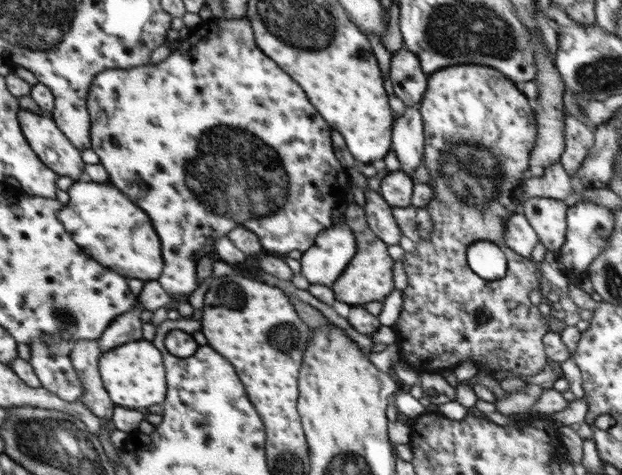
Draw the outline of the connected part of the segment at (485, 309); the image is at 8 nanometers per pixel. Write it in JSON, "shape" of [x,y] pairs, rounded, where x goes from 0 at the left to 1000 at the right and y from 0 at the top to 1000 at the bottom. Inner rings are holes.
{"shape":[[[725,139],[725,143],[712,143],[709,152],[699,152],[699,156],[688,158],[688,181],[686,194],[683,194],[683,202],[680,202],[678,213],[670,221],[672,229],[675,232],[680,257],[683,261],[682,265],[682,347],[691,358],[691,371],[693,371],[693,383],[688,383],[688,389],[693,389],[693,396],[698,400],[698,417],[695,417],[690,423],[690,429],[683,434],[683,438],[690,444],[691,457],[695,459],[693,467],[696,467],[695,474],[695,486],[691,493],[691,505],[683,505],[680,512],[669,512],[667,514],[667,533],[653,533],[650,535],[650,545],[646,547],[648,564],[651,577],[656,581],[658,598],[651,611],[648,611],[648,646],[645,648],[645,661],[641,661],[641,672],[638,674],[633,695],[638,699],[638,722],[641,722],[643,731],[643,758],[658,768],[659,775],[667,779],[670,787],[678,789],[683,785],[699,785],[706,783],[714,777],[730,777],[736,766],[741,766],[741,762],[762,762],[770,775],[770,779],[781,779],[788,787],[802,789],[810,787],[809,798],[802,794],[802,802],[812,800],[812,798],[828,798],[834,796],[836,800],[841,800],[841,804],[847,806],[847,800],[850,800],[849,792],[854,792],[855,787],[870,783],[873,779],[873,773],[883,762],[883,754],[878,747],[876,731],[873,709],[876,707],[876,701],[883,697],[883,684],[887,684],[884,680],[884,672],[879,665],[871,665],[870,657],[867,657],[867,648],[863,642],[857,642],[854,638],[854,632],[850,629],[850,621],[854,619],[854,613],[860,613],[868,606],[868,573],[865,571],[863,554],[860,554],[855,545],[847,545],[841,539],[831,537],[831,531],[826,531],[822,526],[822,522],[817,522],[812,516],[812,503],[810,503],[810,484],[814,482],[814,463],[825,451],[825,448],[838,448],[841,446],[841,425],[847,419],[842,408],[839,408],[839,383],[844,379],[844,373],[841,371],[841,364],[850,354],[850,331],[855,320],[855,312],[860,299],[860,293],[863,291],[865,269],[862,263],[862,242],[855,223],[855,215],[850,213],[847,202],[831,185],[828,185],[828,177],[815,164],[815,160],[809,160],[805,152],[799,152],[799,147],[793,147],[793,143],[780,143],[780,139]],[[772,505],[785,505],[789,509],[794,509],[797,518],[802,518],[805,522],[805,528],[812,535],[814,547],[815,547],[815,571],[812,577],[812,583],[804,589],[796,592],[783,592],[777,589],[777,585],[772,585],[760,568],[756,568],[756,562],[752,560],[751,552],[751,524],[754,524],[754,518],[757,514],[762,514],[762,509],[772,507]]]}

